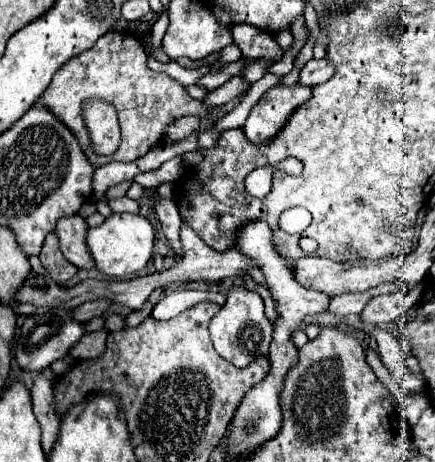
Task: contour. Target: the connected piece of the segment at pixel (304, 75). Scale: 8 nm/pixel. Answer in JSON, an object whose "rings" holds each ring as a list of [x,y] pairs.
{"rings":[[[310,60],[300,72],[300,84],[316,86],[326,82],[334,74],[334,66],[328,60]]]}

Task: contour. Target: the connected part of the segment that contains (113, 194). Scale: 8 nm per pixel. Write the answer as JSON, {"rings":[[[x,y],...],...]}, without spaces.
{"rings":[[[120,182],[120,184],[112,186],[112,188],[106,192],[104,200],[108,202],[108,200],[114,200],[114,198],[122,198],[122,196],[126,196],[126,190],[130,188],[130,184],[132,184],[132,182]]]}

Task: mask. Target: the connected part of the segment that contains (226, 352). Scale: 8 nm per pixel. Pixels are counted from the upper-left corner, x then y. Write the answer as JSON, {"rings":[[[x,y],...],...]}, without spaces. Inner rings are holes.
{"rings":[[[232,288],[228,292],[226,304],[210,322],[210,336],[216,352],[234,364],[236,368],[246,368],[258,356],[268,356],[270,340],[272,340],[272,324],[264,314],[264,302],[260,294],[250,292],[246,288]]]}

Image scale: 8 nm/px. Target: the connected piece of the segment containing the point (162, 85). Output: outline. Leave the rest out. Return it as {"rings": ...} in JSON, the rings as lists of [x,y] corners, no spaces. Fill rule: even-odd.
{"rings":[[[108,32],[102,38],[98,38],[98,42],[92,48],[70,58],[54,74],[50,86],[36,100],[36,106],[50,108],[50,112],[54,112],[58,120],[62,120],[70,130],[74,130],[80,148],[96,168],[114,160],[120,162],[138,160],[152,146],[158,145],[162,140],[164,128],[172,120],[190,114],[204,118],[210,112],[200,100],[190,98],[190,94],[182,88],[180,82],[172,80],[168,74],[152,72],[146,66],[146,54],[138,38],[124,32]],[[94,96],[112,102],[120,114],[120,130],[122,130],[120,156],[98,156],[96,152],[92,152],[92,142],[82,120],[82,102]]]}

